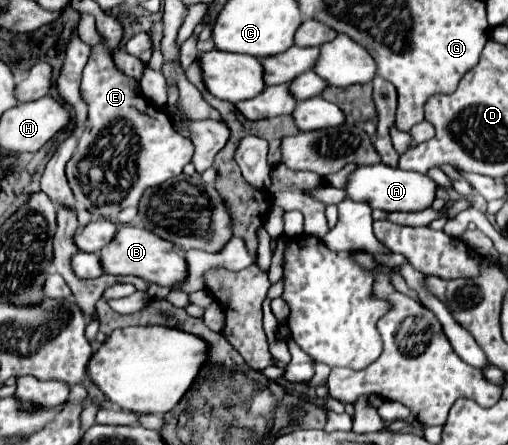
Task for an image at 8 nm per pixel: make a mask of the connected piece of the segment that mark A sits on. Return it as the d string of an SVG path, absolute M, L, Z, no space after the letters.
M386 164L358 166L358 170L350 174L346 184L348 198L366 202L370 208L378 208L384 212L422 212L432 206L436 198L436 190L438 190L438 184L428 174L390 168Z

